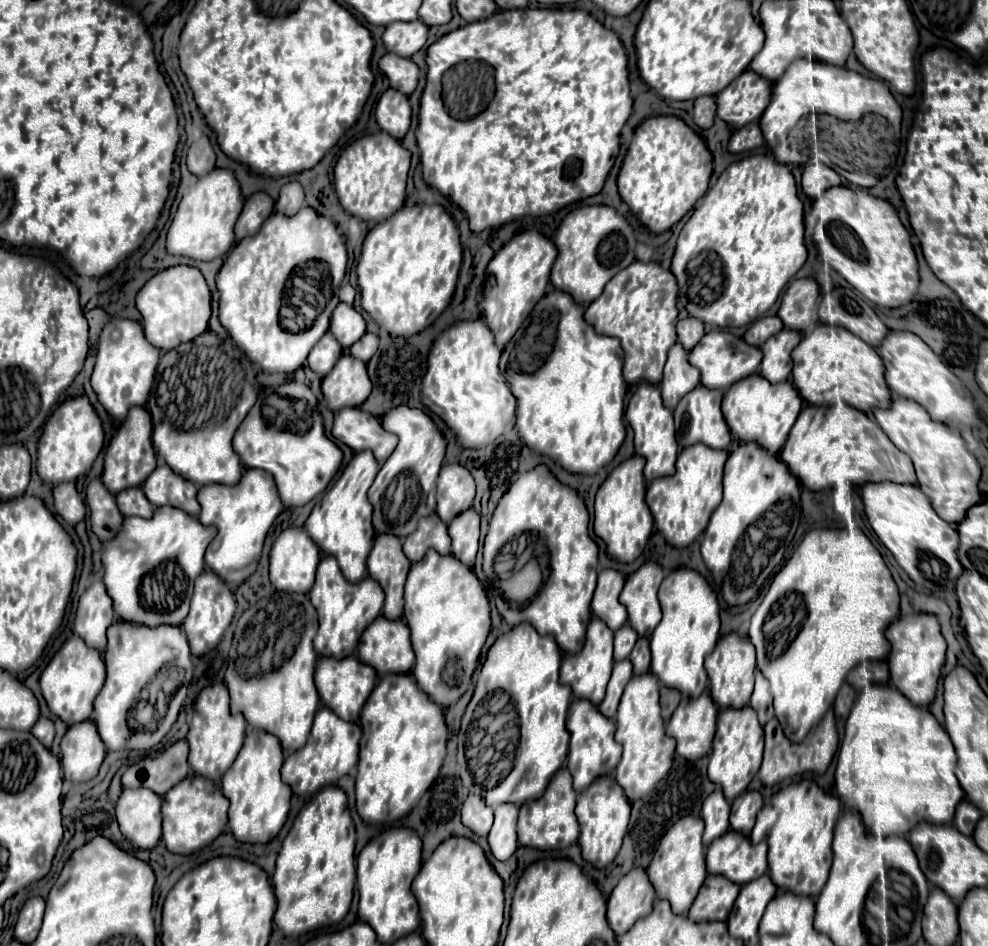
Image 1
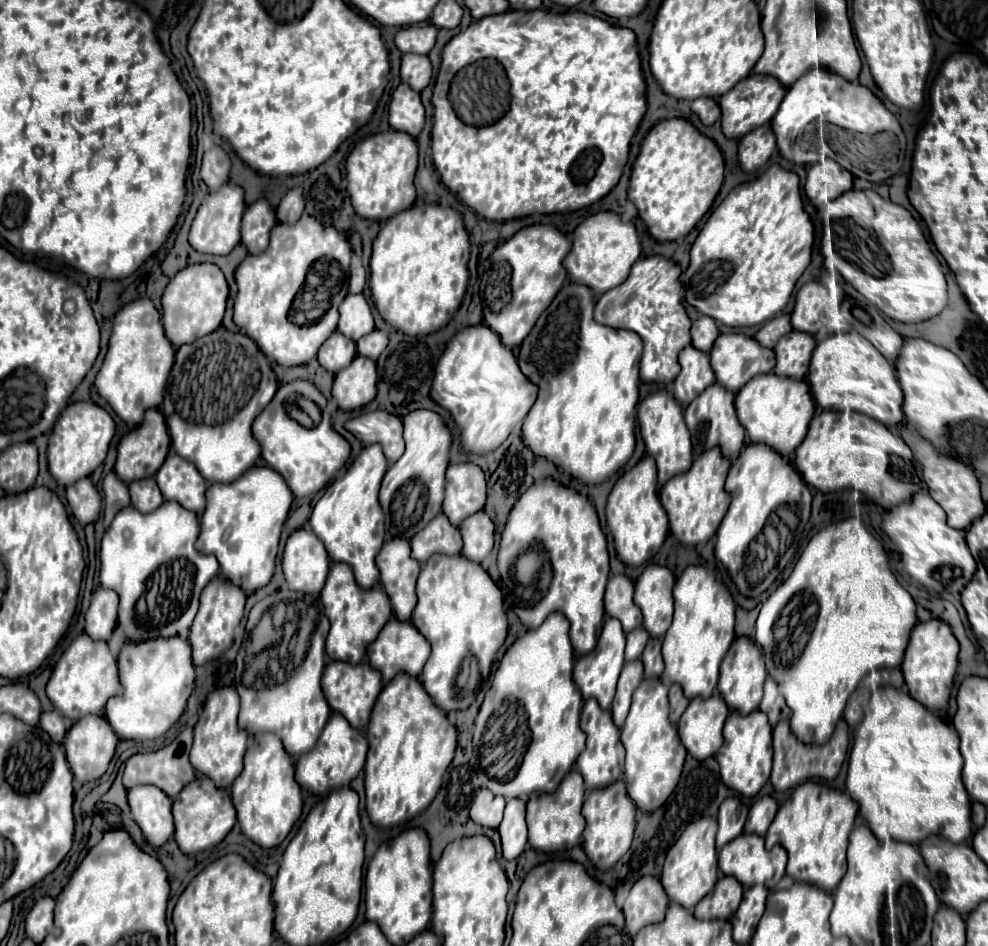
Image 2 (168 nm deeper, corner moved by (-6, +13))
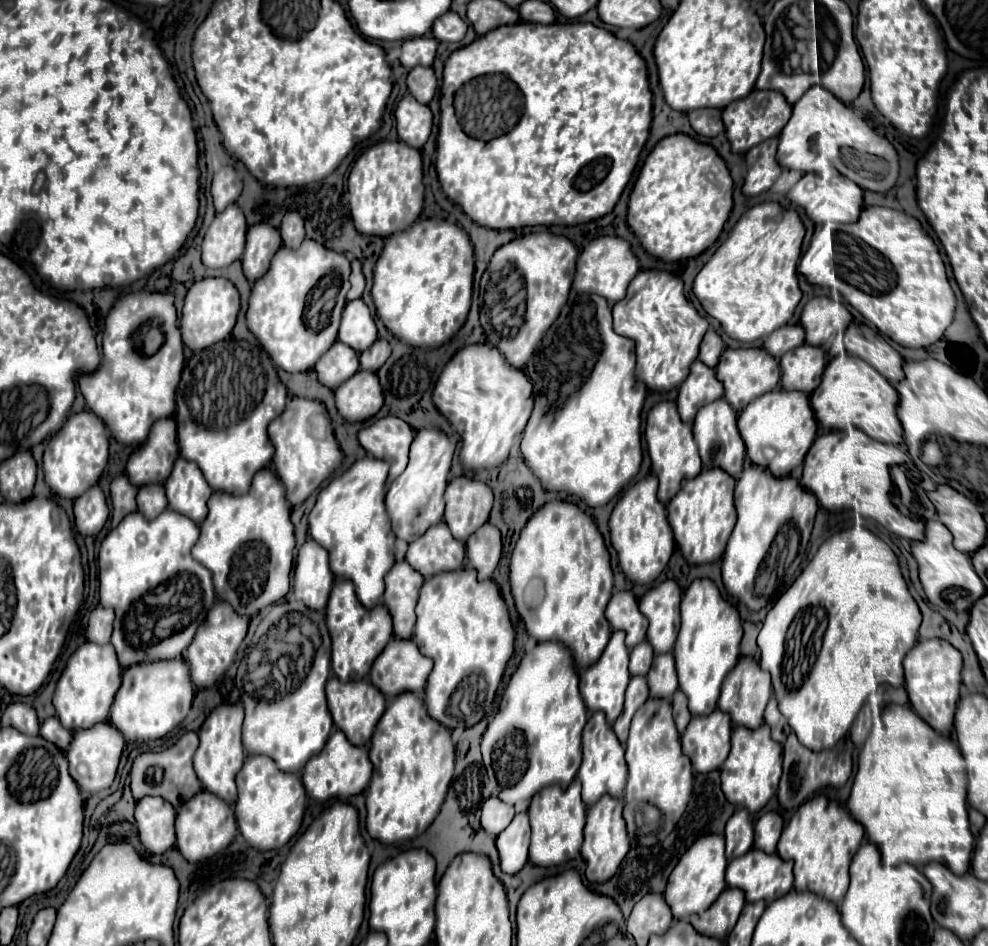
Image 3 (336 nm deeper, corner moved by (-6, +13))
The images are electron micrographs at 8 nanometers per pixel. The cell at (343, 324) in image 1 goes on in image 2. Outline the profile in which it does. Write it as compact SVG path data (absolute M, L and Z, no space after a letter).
M348 295L340 305L338 331L352 341L374 331L374 317L364 295Z

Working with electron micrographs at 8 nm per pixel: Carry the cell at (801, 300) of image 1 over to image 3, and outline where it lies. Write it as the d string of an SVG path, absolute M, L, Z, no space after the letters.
M812 297L804 309L800 323L806 331L806 343L824 345L832 335L844 331L852 321L846 305L832 301L830 297Z

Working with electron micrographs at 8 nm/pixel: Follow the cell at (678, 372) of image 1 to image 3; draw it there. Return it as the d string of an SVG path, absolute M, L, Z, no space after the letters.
M696 359L694 365L690 365L690 375L680 385L678 399L676 399L682 421L692 423L696 411L706 403L720 399L722 393L724 389L722 383L716 379L716 371L702 365L702 361Z

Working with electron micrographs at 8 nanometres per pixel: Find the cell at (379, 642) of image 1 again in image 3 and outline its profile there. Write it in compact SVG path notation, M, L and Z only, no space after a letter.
M392 637L390 645L374 661L370 681L390 699L402 691L420 693L426 687L426 677L432 671L432 661L424 657L412 639Z

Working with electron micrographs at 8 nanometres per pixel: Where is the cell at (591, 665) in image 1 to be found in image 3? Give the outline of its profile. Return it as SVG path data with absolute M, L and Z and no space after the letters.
M614 631L612 637L610 637L610 645L606 645L602 657L590 669L582 669L578 673L578 677L580 677L580 693L582 693L582 699L584 699L586 707L588 707L588 711L604 711L608 723L612 725L614 719L622 711L624 691L626 691L626 685L630 681L628 647L624 645L624 633Z

